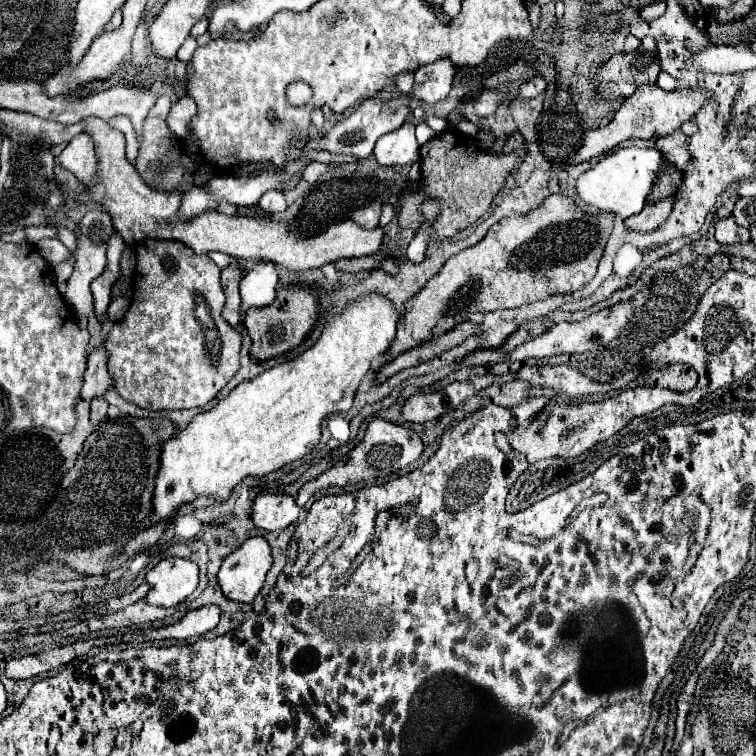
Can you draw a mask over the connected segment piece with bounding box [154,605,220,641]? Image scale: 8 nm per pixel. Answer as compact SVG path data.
M206 605L196 611L190 611L182 621L170 625L170 627L160 627L154 629L154 639L190 639L190 637L200 637L208 631L212 631L218 625L220 619L220 609L216 605Z

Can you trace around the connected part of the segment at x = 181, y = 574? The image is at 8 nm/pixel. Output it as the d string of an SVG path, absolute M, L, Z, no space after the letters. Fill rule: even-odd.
M168 557L146 573L150 591L146 601L156 607L176 607L198 587L198 565L188 559Z

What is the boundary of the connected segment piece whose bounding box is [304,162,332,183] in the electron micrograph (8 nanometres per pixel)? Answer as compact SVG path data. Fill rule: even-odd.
M312 162L304 171L306 171L306 181L308 183L316 183L318 181L318 177L324 173L324 171L328 171L328 169L332 169L332 165L324 165L324 163L320 162Z

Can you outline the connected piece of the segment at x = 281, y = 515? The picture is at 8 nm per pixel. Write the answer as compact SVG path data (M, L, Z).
M262 493L254 499L252 521L258 529L284 531L300 517L300 507L290 495L270 495Z

